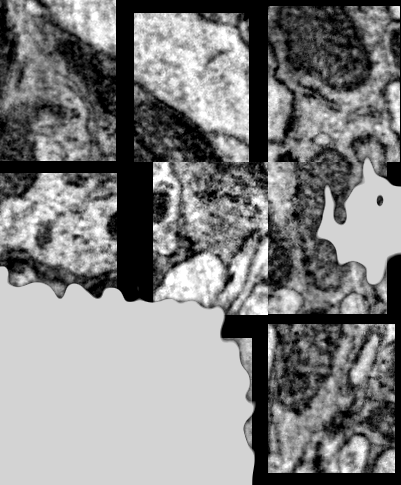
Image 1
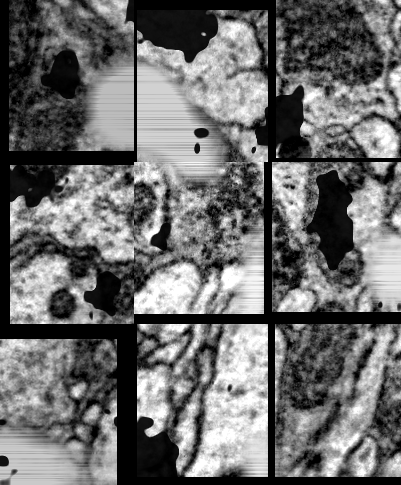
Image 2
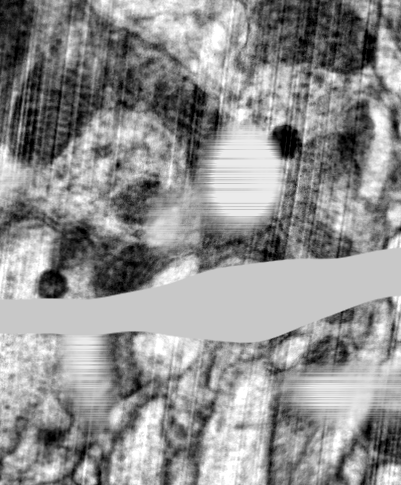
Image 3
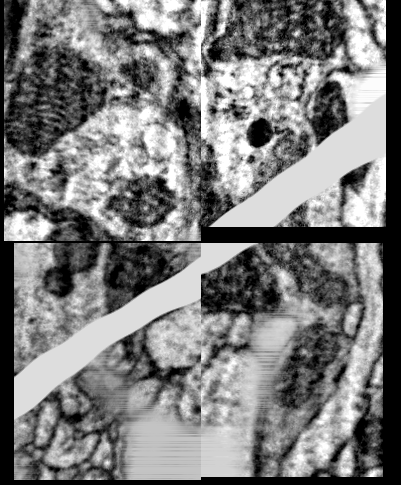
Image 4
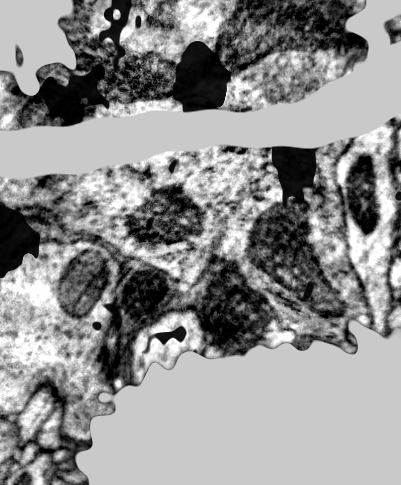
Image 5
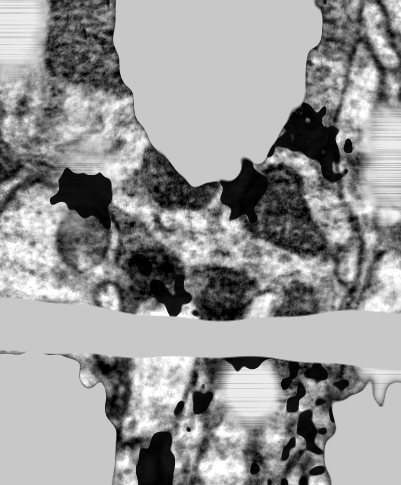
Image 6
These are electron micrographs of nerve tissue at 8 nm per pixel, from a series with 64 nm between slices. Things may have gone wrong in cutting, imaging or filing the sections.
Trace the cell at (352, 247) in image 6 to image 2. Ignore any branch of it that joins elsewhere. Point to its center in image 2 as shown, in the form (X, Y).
(366, 303)

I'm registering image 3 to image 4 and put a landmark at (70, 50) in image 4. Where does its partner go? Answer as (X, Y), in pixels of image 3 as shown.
(77, 56)

